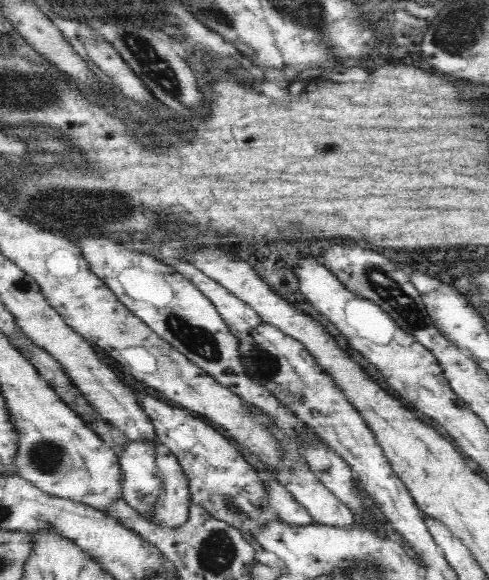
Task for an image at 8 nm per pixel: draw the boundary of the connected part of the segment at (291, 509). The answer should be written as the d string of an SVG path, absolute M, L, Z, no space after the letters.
M263 468L264 472L261 472L261 486L265 487L267 501L269 501L269 507L273 510L273 513L277 513L277 518L287 522L291 525L307 526L314 523L314 518L311 513L295 500L295 497L277 480L271 476L271 470L269 474L265 474L265 471L269 469Z

